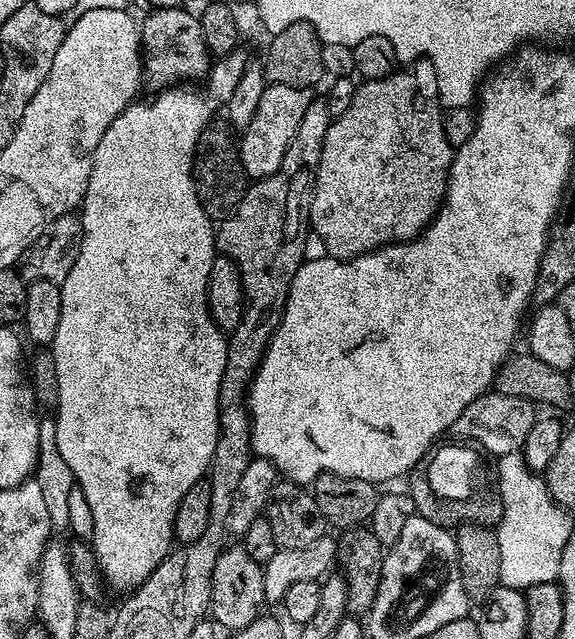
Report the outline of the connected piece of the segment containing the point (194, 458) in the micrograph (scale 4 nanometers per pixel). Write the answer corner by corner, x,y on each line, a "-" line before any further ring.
238,50
232,52
229,56
222,56
212,65
211,71
208,73
207,81
209,85
206,88
197,88
201,86
170,86
164,90
158,91
154,100
142,99
140,102
128,104
127,107
118,114
115,122
111,122
111,126
107,126
107,130
103,134
103,138
99,138
99,146
95,146
95,154
93,155
93,165
91,166
91,178
87,182
87,190
85,191
85,199
79,205
79,215
81,218
81,252
75,258
75,266
71,266
71,270
67,274
67,278
61,286
61,297
63,298
63,314
59,314
59,330
55,330
55,338
51,345
53,353
53,361
55,362
55,374
57,375
57,403
55,411
57,411
57,452
61,455
63,463
69,467
69,472
74,476
76,487
83,490
83,498
87,498
87,502
91,506
91,515
95,517
94,532
91,539
91,547
94,552
94,557
97,559
97,565
100,568
100,574
104,577
104,583
111,589
126,588
132,590
138,588
143,581
150,576
155,570
155,566
159,566
159,562
169,555
175,544
173,535
173,523
175,522
175,514
179,502
183,498
183,494
187,494
187,490
191,490
191,486
195,486
195,482
199,482
208,473
209,465
213,462
215,454
215,442
219,434
219,386
223,378
223,366
227,366
227,350
229,349
229,341
226,333
215,326
215,322
209,313
207,306
207,298
205,291
207,290
207,278
211,270
211,262
215,255
215,224
209,219
209,215
203,210
203,206
197,197
197,186
193,179
193,162
197,155
197,143
203,134
205,127
218,115
217,108
224,109
228,105
231,94
235,94
235,86
239,83
239,78
243,78
243,70
247,63
247,57
243,54
244,51

